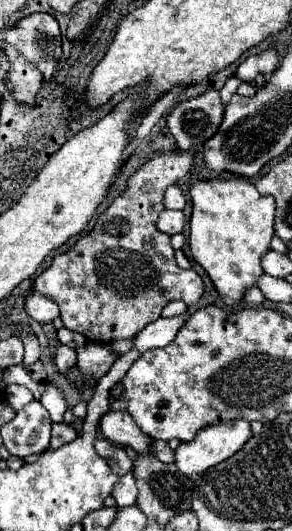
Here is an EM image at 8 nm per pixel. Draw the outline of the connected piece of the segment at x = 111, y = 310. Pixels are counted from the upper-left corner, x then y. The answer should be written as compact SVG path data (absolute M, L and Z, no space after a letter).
M189 148L185 152L181 150L157 152L129 178L125 192L117 196L111 202L111 206L97 218L95 228L87 236L79 238L73 248L55 256L51 264L35 278L33 290L57 302L65 328L73 332L81 332L87 340L113 342L113 340L133 338L135 332L139 332L139 328L145 328L147 324L155 322L161 316L163 306L173 300L181 300L185 304L199 302L203 294L203 282L199 274L193 268L181 270L177 266L169 236L155 228L155 220L159 212L165 210L163 194L167 186L175 184L179 178L183 178L189 172L193 164L193 156L195 156L195 148Z

